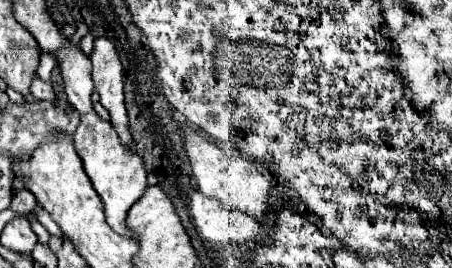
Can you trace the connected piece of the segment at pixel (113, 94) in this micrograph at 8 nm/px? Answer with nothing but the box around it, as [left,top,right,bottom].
[92,38,132,146]

